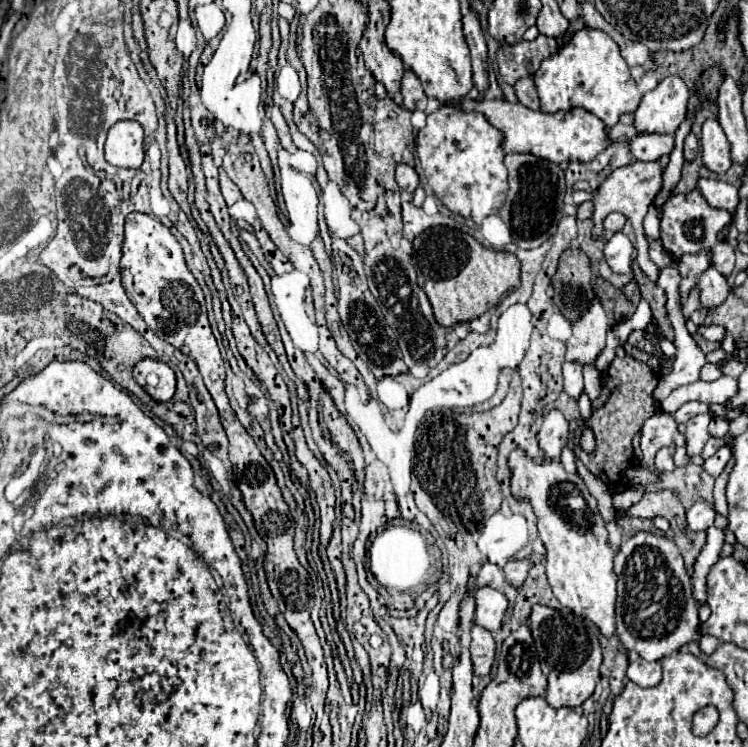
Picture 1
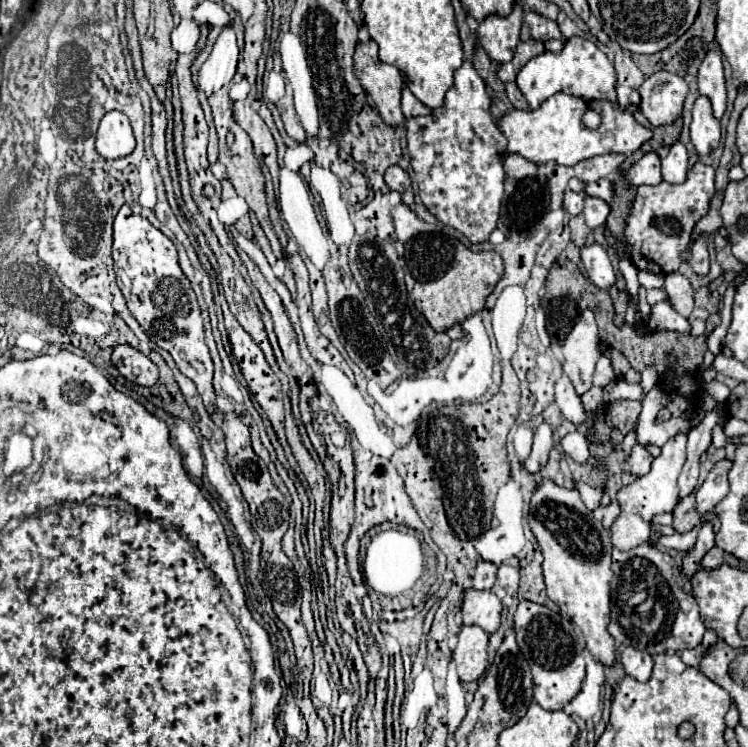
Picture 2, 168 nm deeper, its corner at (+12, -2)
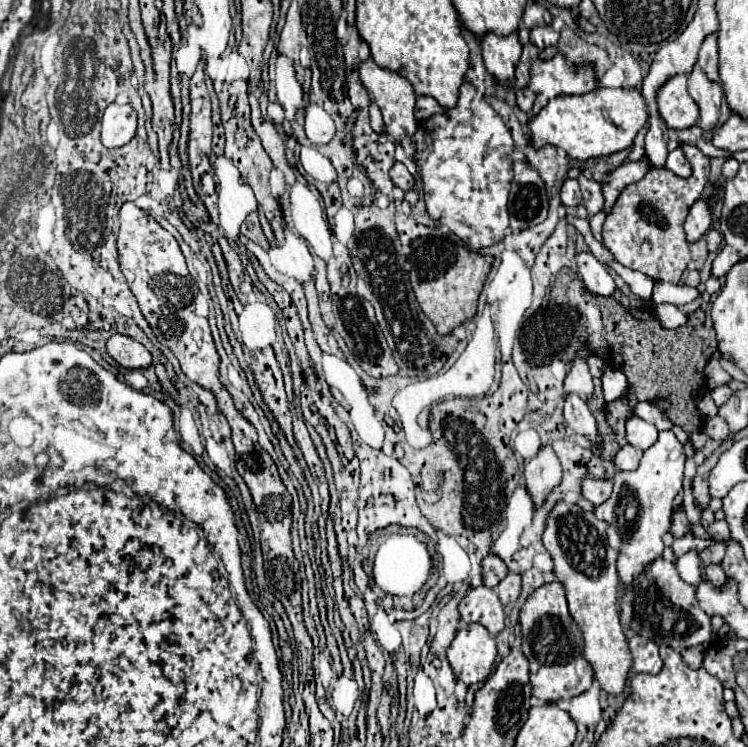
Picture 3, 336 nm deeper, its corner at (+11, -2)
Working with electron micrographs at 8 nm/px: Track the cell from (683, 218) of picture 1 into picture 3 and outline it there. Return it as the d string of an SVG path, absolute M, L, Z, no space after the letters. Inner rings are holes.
M683 143L681 149L693 165L693 175L689 179L681 179L669 169L651 169L641 181L627 185L619 193L613 209L603 223L603 245L621 265L641 271L653 281L675 285L691 261L683 223L689 207L701 197L709 179L709 157L705 157L691 143Z

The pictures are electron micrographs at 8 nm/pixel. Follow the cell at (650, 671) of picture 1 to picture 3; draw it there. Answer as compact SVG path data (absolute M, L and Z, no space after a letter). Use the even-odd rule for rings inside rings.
M633 635L629 639L629 649L633 655L633 669L639 673L659 673L663 661L659 657L659 645L641 635Z

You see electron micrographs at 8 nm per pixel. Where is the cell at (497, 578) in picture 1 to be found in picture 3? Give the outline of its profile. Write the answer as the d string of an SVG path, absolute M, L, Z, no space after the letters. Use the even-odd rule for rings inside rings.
M493 553L483 559L483 583L487 587L497 587L499 581L509 573L507 565Z

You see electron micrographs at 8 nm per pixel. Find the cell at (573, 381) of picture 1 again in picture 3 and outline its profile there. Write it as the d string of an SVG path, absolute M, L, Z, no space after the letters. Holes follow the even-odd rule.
M569 395L565 397L565 421L567 425L583 435L585 439L589 439L593 445L597 445L597 435L599 435L599 429L597 429L597 423L595 423L595 417L593 413L589 411L587 403L583 399L579 399L577 395Z

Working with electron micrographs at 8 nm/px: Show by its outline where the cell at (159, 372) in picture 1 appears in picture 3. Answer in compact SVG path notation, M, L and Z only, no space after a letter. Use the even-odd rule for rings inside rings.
M113 333L107 339L107 353L127 369L145 369L151 365L151 353L139 341L121 333Z

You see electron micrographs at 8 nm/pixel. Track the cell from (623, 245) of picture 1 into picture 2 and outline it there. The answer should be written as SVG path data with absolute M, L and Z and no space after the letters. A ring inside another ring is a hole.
M594 243L582 249L582 261L586 267L586 273L590 277L590 281L600 287L600 289L608 289L610 285L616 283L616 273L612 267L612 261L608 257L606 247Z

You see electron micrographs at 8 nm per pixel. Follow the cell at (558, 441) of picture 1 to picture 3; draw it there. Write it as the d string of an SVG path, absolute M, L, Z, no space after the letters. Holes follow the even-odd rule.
M545 445L535 459L525 459L525 483L535 507L541 507L547 495L561 483L561 463L555 451Z

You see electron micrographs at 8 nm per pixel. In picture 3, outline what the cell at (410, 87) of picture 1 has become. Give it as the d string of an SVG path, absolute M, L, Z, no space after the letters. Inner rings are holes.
M417 97L417 105L415 105L415 117L417 121L425 121L435 113L443 113L445 109L433 99L433 97Z

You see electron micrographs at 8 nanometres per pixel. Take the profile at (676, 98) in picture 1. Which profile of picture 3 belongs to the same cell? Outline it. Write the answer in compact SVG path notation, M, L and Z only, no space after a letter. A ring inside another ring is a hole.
M687 75L671 77L657 93L659 113L671 129L689 129L699 121L699 107L687 93Z

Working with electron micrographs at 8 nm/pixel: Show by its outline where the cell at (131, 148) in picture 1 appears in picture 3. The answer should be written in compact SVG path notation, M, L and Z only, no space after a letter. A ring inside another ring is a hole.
M111 103L103 113L101 141L105 147L123 147L135 137L137 131L137 113L131 105Z

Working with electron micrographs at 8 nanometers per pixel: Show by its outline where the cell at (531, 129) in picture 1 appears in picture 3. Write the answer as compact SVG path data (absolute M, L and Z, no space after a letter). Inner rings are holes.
M597 87L597 89L583 93L583 95L563 95L563 97L551 99L541 109L541 113L529 121L529 131L531 131L531 143L535 147L543 147L545 143L551 143L551 145L565 149L569 157L579 159L579 161L587 161L593 157L611 155L611 153L617 153L621 149L631 147L635 135L639 133L639 129L643 129L645 123L647 123L647 105L645 105L643 95L637 89L603 89L603 87Z

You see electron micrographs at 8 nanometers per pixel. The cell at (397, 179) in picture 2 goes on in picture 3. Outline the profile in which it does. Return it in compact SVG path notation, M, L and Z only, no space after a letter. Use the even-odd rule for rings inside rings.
M395 163L395 165L391 167L391 181L393 181L397 187L401 187L403 191L413 189L413 177L411 177L411 173L407 171L407 167L405 167L403 163Z

